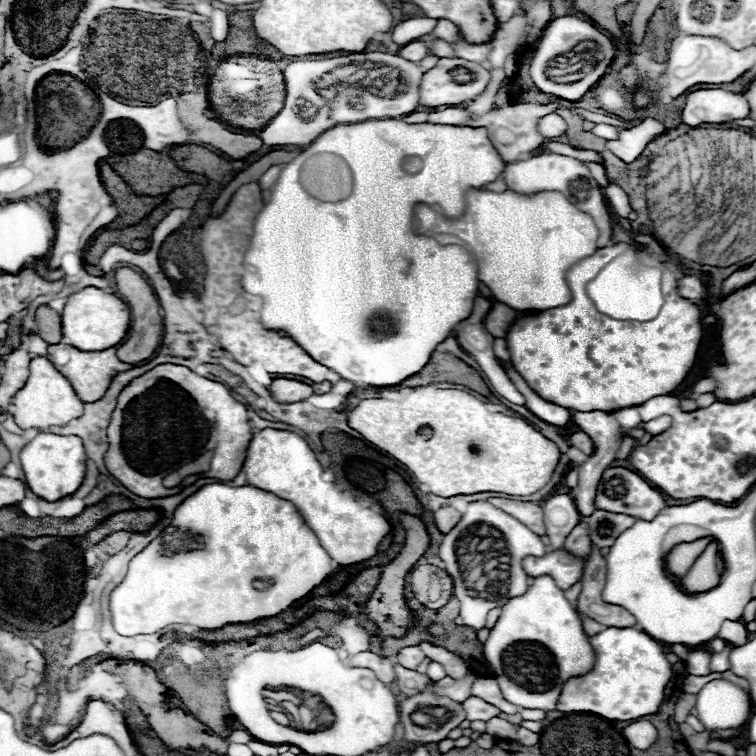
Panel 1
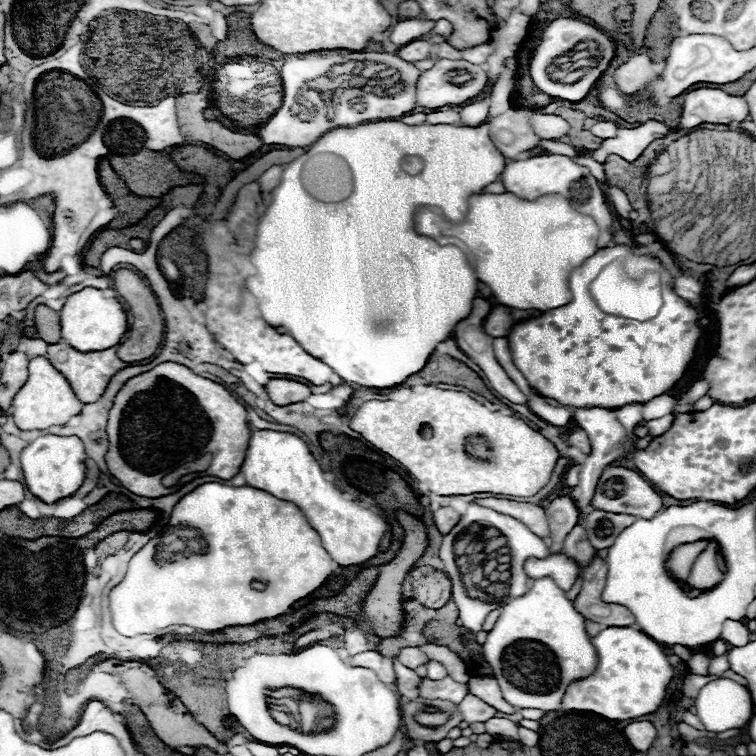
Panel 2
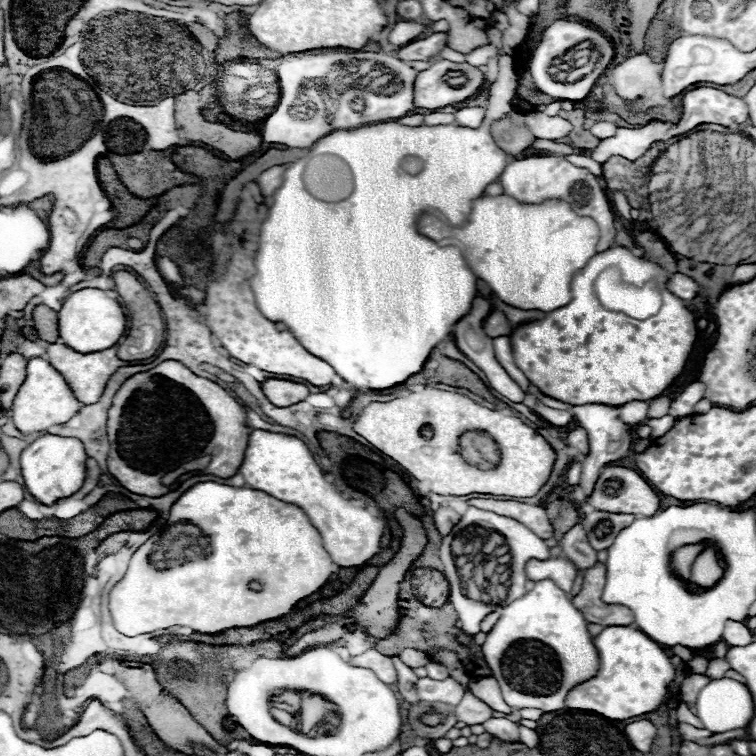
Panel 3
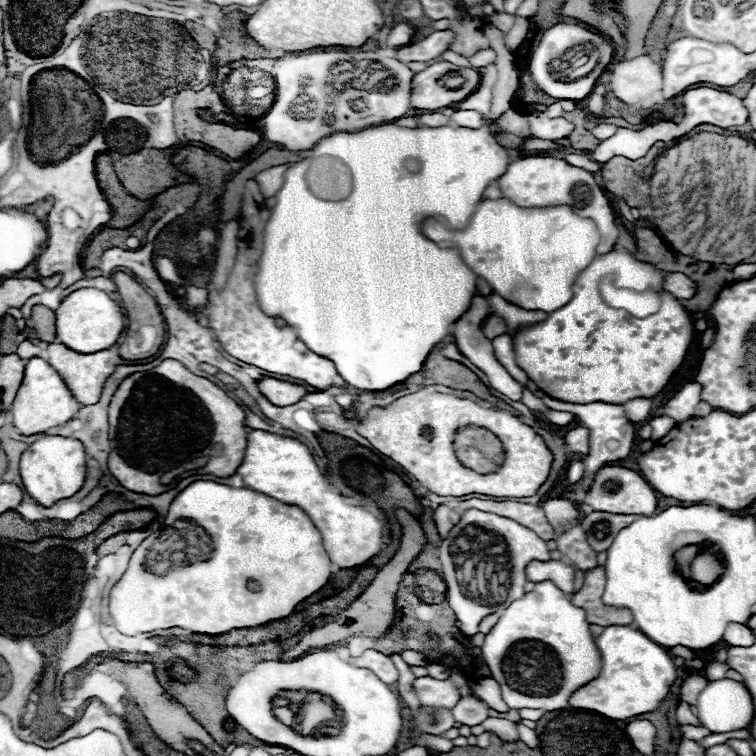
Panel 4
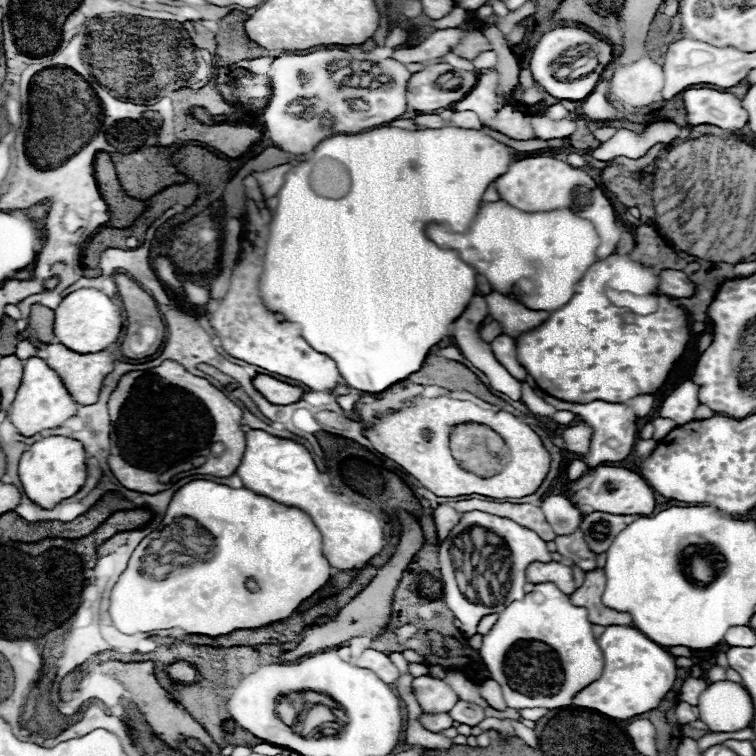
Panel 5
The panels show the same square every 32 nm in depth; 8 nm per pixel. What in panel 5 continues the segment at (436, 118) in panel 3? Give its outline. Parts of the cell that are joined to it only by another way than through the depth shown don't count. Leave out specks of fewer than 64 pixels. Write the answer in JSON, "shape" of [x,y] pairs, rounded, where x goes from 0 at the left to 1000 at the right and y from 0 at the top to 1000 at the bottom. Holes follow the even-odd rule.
{"shape":[[[556,151],[548,156],[548,164],[553,169],[585,169],[587,159],[579,151]]]}

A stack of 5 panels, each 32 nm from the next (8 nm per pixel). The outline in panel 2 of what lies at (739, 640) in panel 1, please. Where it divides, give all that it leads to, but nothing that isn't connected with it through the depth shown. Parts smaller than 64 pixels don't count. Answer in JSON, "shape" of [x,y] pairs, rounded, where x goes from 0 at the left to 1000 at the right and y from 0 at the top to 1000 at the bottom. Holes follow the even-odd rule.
{"shape":[[[960,820],[952,844],[963,849],[966,854],[987,854],[992,849],[992,841],[995,836],[987,831],[987,825],[974,823],[974,820]]]}

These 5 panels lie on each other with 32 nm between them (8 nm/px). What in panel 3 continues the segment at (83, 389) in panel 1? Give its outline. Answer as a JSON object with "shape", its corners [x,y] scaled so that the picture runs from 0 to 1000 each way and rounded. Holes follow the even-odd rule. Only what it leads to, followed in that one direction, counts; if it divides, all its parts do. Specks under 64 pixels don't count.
{"shape":[[[66,455],[63,463],[61,463],[61,476],[77,487],[77,492],[85,497],[87,508],[93,508],[93,516],[98,519],[101,529],[108,532],[108,534],[124,534],[130,532],[130,526],[135,524],[138,519],[138,511],[140,511],[140,503],[159,487],[164,484],[167,479],[156,474],[153,468],[156,458],[148,458],[143,463],[132,463],[132,466],[119,466],[119,468],[106,468],[95,460],[90,460],[87,455]]]}

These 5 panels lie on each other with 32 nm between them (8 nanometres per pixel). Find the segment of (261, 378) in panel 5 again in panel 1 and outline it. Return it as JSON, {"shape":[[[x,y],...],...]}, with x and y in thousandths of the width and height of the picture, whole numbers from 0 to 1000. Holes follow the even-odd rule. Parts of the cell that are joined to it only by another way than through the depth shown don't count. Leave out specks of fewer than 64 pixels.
{"shape":[[[378,500],[360,503],[360,508],[354,511],[354,519],[370,534],[405,529],[405,526],[410,526],[415,521],[413,511],[407,511],[402,505],[394,505],[394,503],[378,503]]]}

